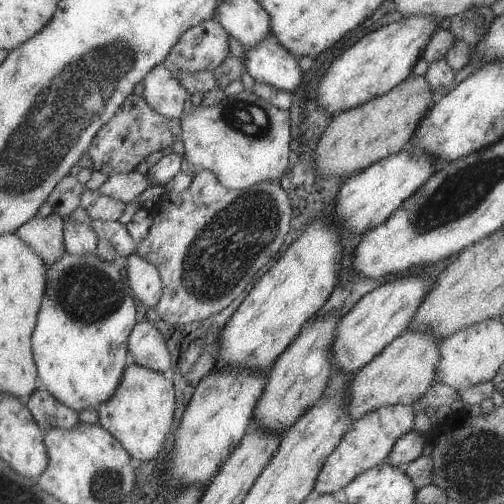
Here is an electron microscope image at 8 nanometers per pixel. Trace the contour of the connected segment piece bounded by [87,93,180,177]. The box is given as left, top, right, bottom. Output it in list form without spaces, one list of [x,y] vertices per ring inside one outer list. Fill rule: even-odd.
[[[129,94],[122,106],[105,122],[92,139],[87,150],[93,162],[92,171],[99,171],[107,177],[116,173],[135,170],[149,154],[171,147],[180,140],[180,122],[155,113],[142,96]]]

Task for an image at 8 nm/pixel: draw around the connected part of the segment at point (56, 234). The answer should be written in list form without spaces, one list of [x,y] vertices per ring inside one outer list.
[[[51,213],[46,218],[33,216],[13,234],[23,240],[23,243],[43,260],[46,267],[53,266],[55,260],[59,260],[65,252],[62,219],[57,214]]]

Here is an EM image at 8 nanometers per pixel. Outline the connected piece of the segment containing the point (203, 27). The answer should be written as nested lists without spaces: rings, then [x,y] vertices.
[[[214,20],[203,21],[185,30],[162,61],[171,76],[213,71],[229,56],[227,32]]]

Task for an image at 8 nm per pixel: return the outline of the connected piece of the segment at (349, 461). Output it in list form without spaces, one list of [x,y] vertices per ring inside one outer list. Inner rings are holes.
[[[411,405],[381,406],[361,418],[350,422],[350,428],[335,450],[327,456],[317,474],[312,494],[323,496],[343,489],[357,474],[385,461],[393,444],[414,426],[414,409]]]

